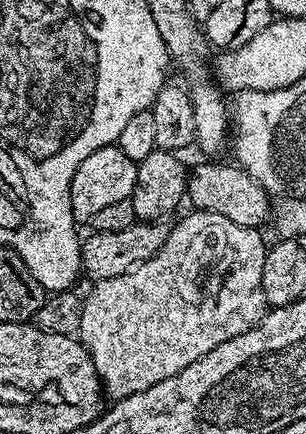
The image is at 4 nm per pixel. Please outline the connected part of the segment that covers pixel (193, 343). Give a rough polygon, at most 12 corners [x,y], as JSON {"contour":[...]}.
{"contour":[[193,209],[96,280],[79,338],[110,400],[265,315],[267,242]]}

